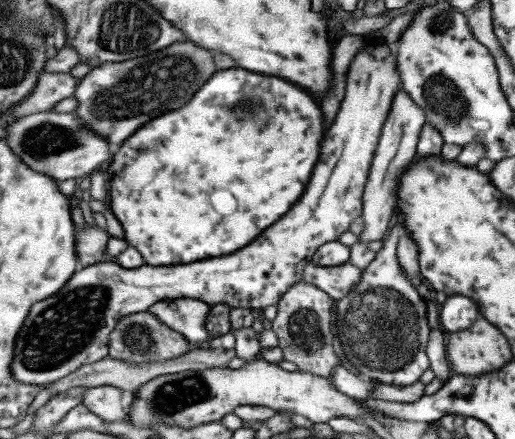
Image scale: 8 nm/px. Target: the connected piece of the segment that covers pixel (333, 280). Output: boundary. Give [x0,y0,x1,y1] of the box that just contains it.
[302,261,362,299]

